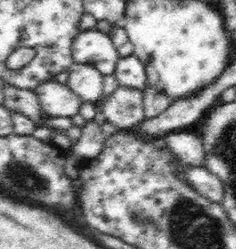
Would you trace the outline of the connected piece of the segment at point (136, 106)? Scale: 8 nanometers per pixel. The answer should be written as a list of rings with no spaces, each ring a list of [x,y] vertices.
[[[119,85],[104,101],[103,117],[119,130],[136,129],[137,124],[146,119],[143,102],[144,95],[141,89]]]

